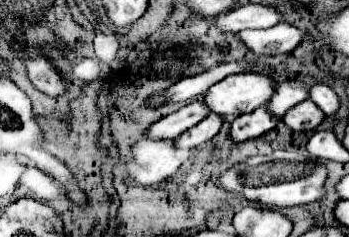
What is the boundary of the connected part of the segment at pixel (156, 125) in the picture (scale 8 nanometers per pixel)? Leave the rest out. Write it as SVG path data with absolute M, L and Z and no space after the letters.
M193 100L191 104L179 108L177 112L169 114L169 116L163 116L161 120L153 122L147 128L145 138L153 138L153 140L175 140L185 130L189 130L195 124L199 124L205 116L207 116L207 108L203 108L203 102Z

